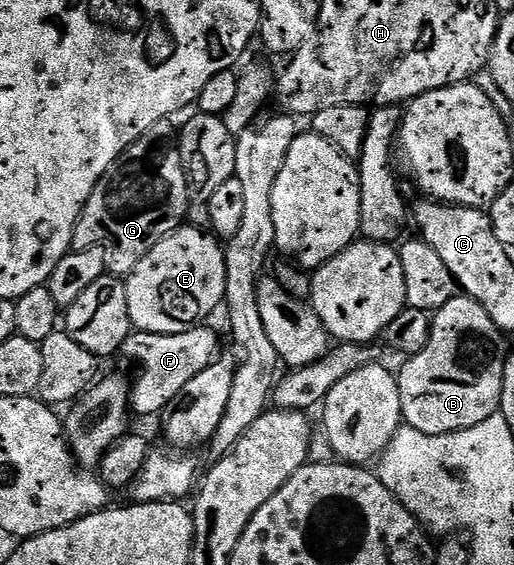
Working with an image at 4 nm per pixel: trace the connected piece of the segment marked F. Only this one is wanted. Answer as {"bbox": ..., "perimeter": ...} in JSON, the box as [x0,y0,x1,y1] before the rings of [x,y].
{"bbox":[121,325,220,415],"perimeter":[[[195,325],[189,327],[184,333],[176,333],[175,335],[157,335],[156,333],[148,333],[147,331],[135,330],[124,341],[121,354],[127,355],[130,359],[138,362],[138,376],[133,376],[132,390],[130,393],[130,407],[138,415],[154,415],[165,412],[166,406],[173,401],[176,393],[180,393],[180,389],[184,389],[184,385],[188,385],[188,381],[192,381],[192,377],[196,377],[196,373],[204,373],[204,369],[208,369],[208,365],[212,365],[220,354],[218,348],[218,335],[212,328],[206,327],[210,325]]]}

